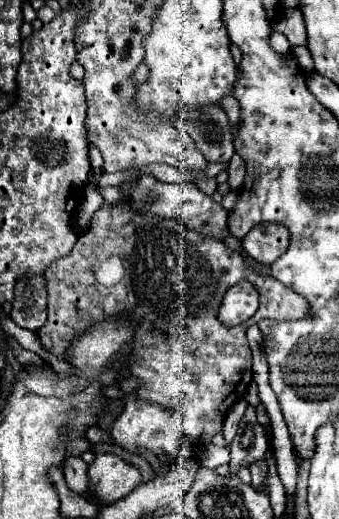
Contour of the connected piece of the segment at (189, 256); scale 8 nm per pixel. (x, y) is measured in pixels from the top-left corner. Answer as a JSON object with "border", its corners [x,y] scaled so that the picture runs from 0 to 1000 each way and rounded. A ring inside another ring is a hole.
{"border":[[[363,383],[345,387],[339,395],[298,395],[274,410],[263,441],[233,453],[204,491],[145,511],[145,518],[133,522],[133,538],[145,561],[145,615],[133,630],[109,638],[109,649],[133,665],[133,672],[168,684],[174,692],[186,692],[209,653],[221,653],[257,630],[268,630],[274,618],[351,603],[398,611],[404,638],[398,638],[398,665],[386,680],[386,703],[363,711],[363,726],[398,723],[422,734],[422,742],[398,753],[410,769],[469,776],[487,784],[516,784],[516,796],[540,811],[534,815],[540,834],[563,846],[563,857],[581,854],[581,865],[593,865],[599,854],[622,850],[628,838],[658,827],[658,811],[676,784],[729,757],[729,746],[746,734],[729,634],[746,622],[764,622],[770,615],[858,618],[858,615],[906,615],[917,607],[912,599],[917,592],[900,580],[900,572],[870,565],[858,553],[841,553],[817,538],[770,534],[746,518],[723,514],[711,491],[676,480],[658,464],[634,457],[599,457],[563,445],[558,437],[546,437],[522,422],[481,422],[481,418],[463,422],[463,414],[392,407],[381,391]],[[333,495],[357,499],[369,530],[333,549],[304,549],[286,538],[292,514],[310,499],[327,511]],[[711,538],[758,553],[758,565],[770,568],[770,592],[740,615],[729,615],[705,630],[676,634],[652,626],[652,618],[640,615],[640,592],[652,588],[664,561],[693,545],[705,545]]]}

